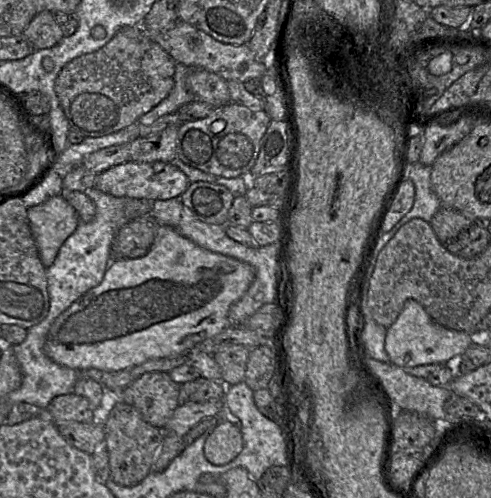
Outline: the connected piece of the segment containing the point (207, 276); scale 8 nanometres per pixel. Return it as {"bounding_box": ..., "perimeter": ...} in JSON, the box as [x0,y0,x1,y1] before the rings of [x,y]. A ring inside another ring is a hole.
{"bounding_box":[44,225,254,372],"perimeter":[[[160,225],[155,240],[145,256],[134,259],[112,260],[105,272],[102,282],[73,302],[52,322],[46,335],[44,351],[54,362],[67,368],[77,370],[93,368],[102,372],[120,371],[133,366],[138,366],[148,360],[188,353],[200,342],[219,334],[229,326],[230,307],[247,292],[254,277],[254,269],[247,263],[206,250],[181,235],[174,228]]]}

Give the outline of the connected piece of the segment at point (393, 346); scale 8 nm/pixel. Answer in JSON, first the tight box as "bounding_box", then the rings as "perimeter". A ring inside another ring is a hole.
{"bounding_box":[385,299,472,368],"perimeter":[[[408,299],[397,320],[387,328],[385,350],[391,363],[401,368],[445,364],[456,356],[464,354],[472,343],[472,334],[437,324],[420,303]]]}

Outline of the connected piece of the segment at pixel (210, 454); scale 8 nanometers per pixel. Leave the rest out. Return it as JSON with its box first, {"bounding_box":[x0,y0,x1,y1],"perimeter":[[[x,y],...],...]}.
{"bounding_box":[204,417,242,466],"perimeter":[[[224,417],[208,432],[204,456],[211,464],[221,466],[234,460],[242,449],[240,426],[231,417]]]}

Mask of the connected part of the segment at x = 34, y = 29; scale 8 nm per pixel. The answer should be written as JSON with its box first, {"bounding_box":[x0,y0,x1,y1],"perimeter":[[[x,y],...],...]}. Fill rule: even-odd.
{"bounding_box":[23,10,64,50],"perimeter":[[[48,10],[38,13],[23,34],[33,43],[35,50],[51,48],[64,38],[62,27]]]}

